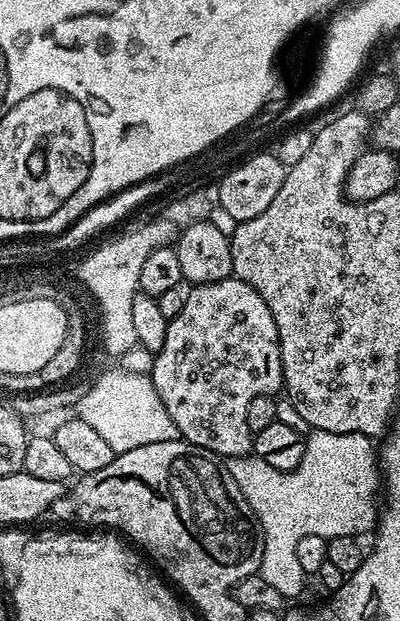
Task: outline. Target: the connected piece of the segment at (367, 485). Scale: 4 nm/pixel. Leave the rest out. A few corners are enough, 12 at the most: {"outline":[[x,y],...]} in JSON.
{"outline":[[309,431],[289,472],[227,464],[264,538],[258,574],[304,588],[301,538],[378,523],[378,448]]}

